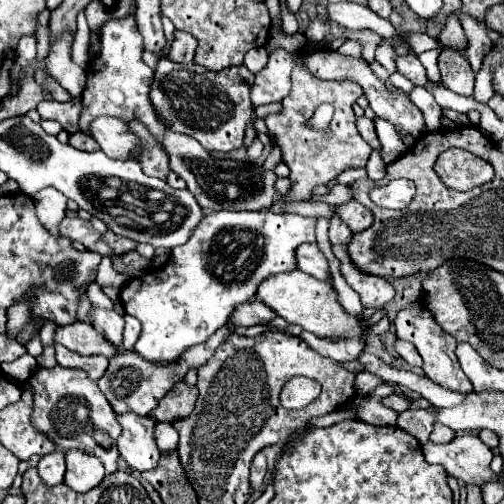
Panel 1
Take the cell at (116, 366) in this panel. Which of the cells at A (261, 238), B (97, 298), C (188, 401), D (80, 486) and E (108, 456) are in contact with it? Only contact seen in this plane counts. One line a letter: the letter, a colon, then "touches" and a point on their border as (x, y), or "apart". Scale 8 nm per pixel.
A: touches (182, 352)
B: apart
C: touches (165, 394)
D: apart
E: touches (106, 398)

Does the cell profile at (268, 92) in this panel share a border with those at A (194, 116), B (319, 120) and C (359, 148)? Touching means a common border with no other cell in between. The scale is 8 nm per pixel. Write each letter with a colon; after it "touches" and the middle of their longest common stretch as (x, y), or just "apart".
A: touches (249, 93)
B: apart
C: touches (289, 81)

